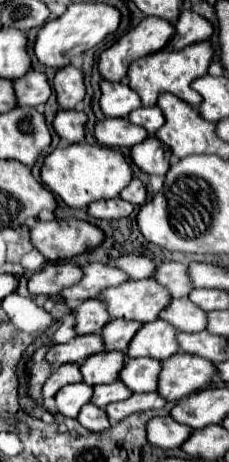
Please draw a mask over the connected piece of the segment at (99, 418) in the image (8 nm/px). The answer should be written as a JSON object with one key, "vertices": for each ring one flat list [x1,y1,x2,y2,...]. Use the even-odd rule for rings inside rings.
{"vertices":[[88,403,82,407,80,415,78,415,78,421,88,429,88,431,106,431,110,427,108,423,108,415,104,409]]}

